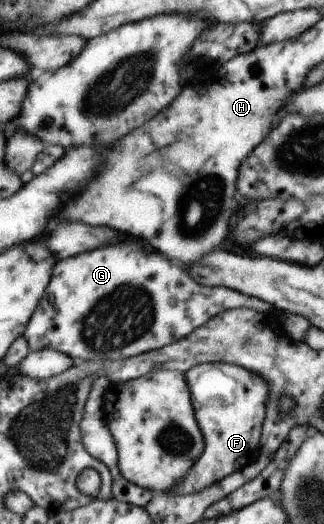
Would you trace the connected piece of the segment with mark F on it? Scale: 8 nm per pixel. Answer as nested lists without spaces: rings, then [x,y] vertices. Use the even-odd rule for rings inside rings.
[[[202,363],[185,373],[197,422],[205,439],[205,451],[189,475],[175,486],[174,495],[209,488],[227,475],[252,465],[261,452],[263,422],[267,417],[268,382],[245,367],[226,363]]]

